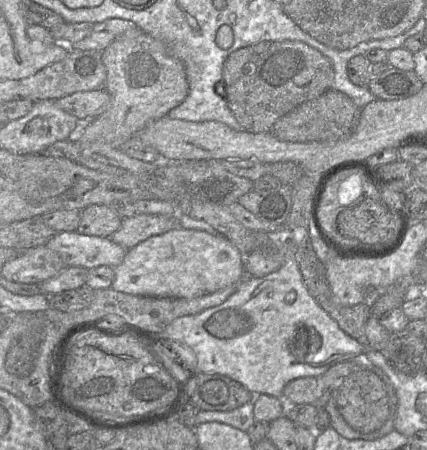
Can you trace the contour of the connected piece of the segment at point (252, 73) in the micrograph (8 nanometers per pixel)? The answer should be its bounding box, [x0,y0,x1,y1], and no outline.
[223,41,334,132]

